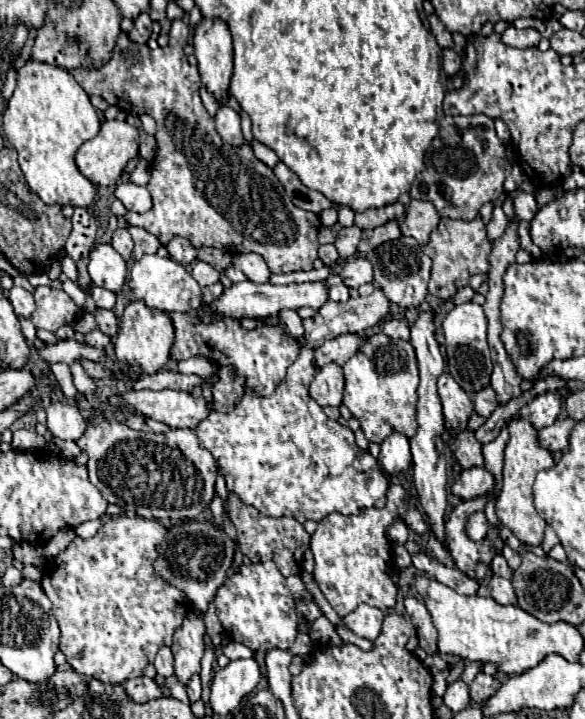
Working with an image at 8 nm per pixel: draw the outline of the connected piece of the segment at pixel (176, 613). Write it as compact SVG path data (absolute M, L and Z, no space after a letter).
M126 515L110 517L94 537L76 537L58 557L46 561L42 571L42 589L52 601L52 613L60 625L60 651L76 673L116 685L144 675L144 669L154 661L156 651L162 645L172 645L174 629L182 627L192 605L186 601L186 593L174 589L174 585L162 581L162 577L154 573L158 545L162 545L166 529L168 527L156 519L130 519Z

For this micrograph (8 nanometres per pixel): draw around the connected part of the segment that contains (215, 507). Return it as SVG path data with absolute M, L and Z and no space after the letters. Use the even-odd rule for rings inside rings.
M215 494L210 504L210 509L213 514L214 523L221 529L224 529L224 507L220 497Z

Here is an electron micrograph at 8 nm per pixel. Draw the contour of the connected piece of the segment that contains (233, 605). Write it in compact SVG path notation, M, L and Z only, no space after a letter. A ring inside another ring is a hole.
M272 561L258 563L258 565L242 565L240 573L228 577L216 593L216 611L224 625L226 635L232 641L238 641L238 643L250 647L252 651L270 651L274 647L278 647L278 649L292 647L292 643L298 635L298 617L294 613L294 603L296 601L294 601L290 589L286 587L286 579L282 577L282 573L278 571L278 567Z

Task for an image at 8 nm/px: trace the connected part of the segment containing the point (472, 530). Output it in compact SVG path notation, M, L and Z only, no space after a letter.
M476 511L468 517L466 521L466 533L472 541L482 541L486 537L486 531L488 531L488 521L484 517L482 511Z

